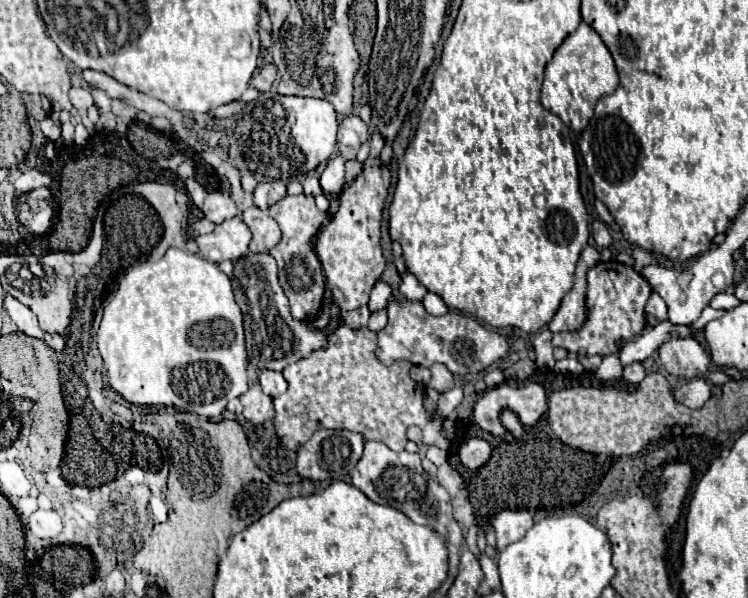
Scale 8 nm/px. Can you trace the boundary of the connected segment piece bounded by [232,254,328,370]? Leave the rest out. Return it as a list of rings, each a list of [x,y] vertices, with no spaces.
[[[248,254],[234,264],[234,296],[244,314],[246,348],[250,364],[260,370],[284,370],[288,364],[308,358],[316,350],[328,346],[328,336],[324,332],[312,330],[306,322],[294,320],[290,314],[288,298],[282,292],[276,278],[276,262],[270,254]]]

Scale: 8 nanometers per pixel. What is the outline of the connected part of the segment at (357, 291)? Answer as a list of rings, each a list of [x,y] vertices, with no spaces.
[[[366,162],[356,182],[352,182],[348,190],[340,192],[338,212],[332,214],[330,222],[318,232],[314,240],[314,250],[326,272],[328,288],[342,312],[366,306],[370,290],[384,274],[386,262],[380,250],[380,220],[384,200],[388,196],[388,186],[388,166],[380,162]]]

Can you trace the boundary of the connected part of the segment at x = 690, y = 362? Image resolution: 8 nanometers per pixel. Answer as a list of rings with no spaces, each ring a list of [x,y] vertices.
[[[694,336],[670,338],[660,346],[658,354],[660,354],[662,366],[670,374],[686,378],[686,380],[704,376],[710,366],[710,358],[706,350]]]

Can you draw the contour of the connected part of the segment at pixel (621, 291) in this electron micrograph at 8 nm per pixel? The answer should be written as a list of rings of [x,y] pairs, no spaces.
[[[616,260],[598,262],[588,270],[588,294],[586,294],[586,308],[588,308],[588,322],[582,330],[554,334],[552,346],[562,346],[568,352],[576,354],[610,354],[616,348],[616,342],[628,340],[640,334],[646,326],[644,320],[644,304],[650,298],[652,288],[648,280],[636,272],[632,266],[624,266]]]

